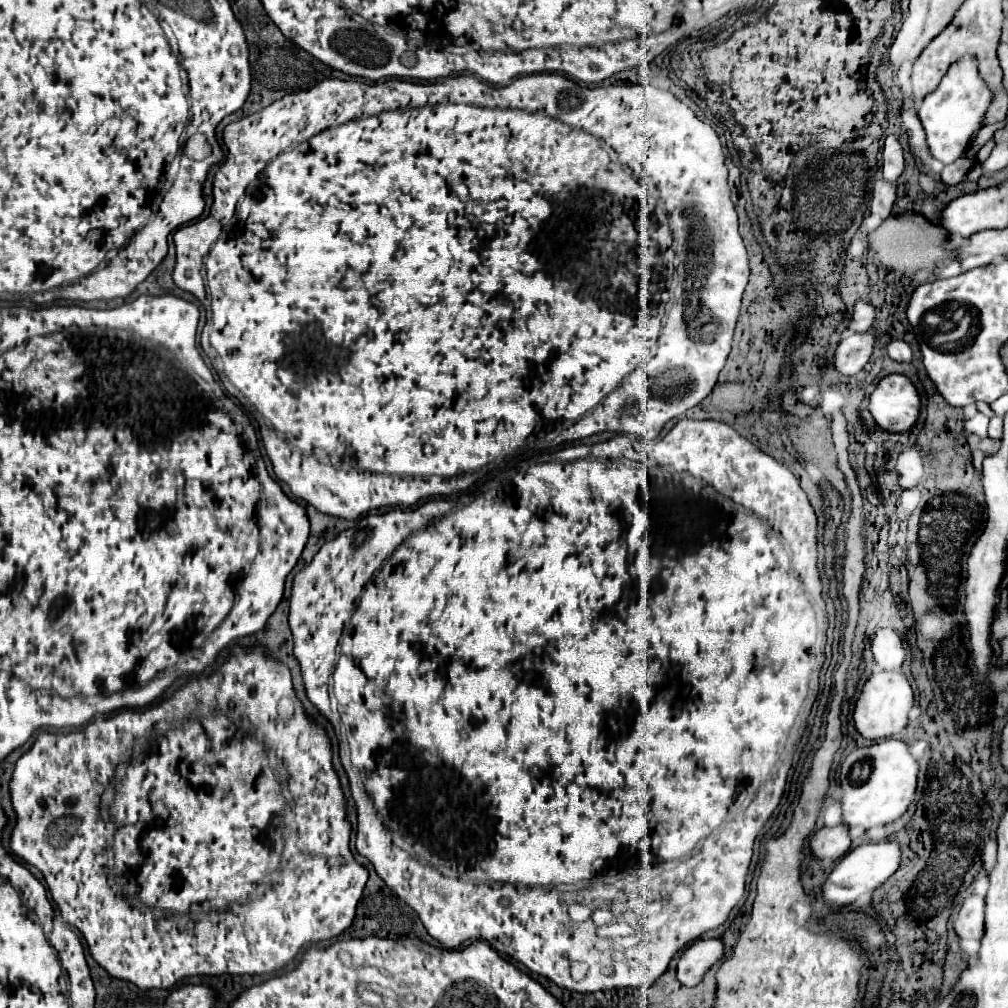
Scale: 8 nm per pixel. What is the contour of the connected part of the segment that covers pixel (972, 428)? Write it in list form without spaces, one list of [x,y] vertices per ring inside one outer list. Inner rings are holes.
[[[978,413],[976,417],[968,419],[966,425],[964,425],[966,435],[976,433],[976,435],[980,435],[980,437],[986,437],[986,433],[988,433],[988,421],[990,421],[990,419],[988,419],[984,413]]]

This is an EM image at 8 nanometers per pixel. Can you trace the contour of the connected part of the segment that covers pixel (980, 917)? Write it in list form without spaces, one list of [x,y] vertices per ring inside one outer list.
[[[970,895],[964,901],[964,905],[954,921],[954,929],[956,929],[960,939],[974,939],[974,941],[982,939],[982,933],[984,933],[984,897]]]

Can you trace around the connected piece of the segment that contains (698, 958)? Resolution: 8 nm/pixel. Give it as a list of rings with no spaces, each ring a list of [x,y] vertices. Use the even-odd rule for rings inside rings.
[[[720,939],[694,941],[678,961],[678,981],[686,987],[696,987],[712,965],[720,963],[724,943]]]

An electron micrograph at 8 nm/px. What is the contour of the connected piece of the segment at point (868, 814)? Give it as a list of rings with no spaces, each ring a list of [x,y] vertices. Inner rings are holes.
[[[884,739],[870,747],[854,749],[842,763],[840,771],[840,787],[844,789],[842,797],[844,823],[848,823],[848,827],[872,829],[900,819],[916,797],[918,771],[920,771],[918,761],[912,757],[908,745],[900,739]],[[864,763],[870,767],[870,777],[866,781],[860,781],[860,767]]]

